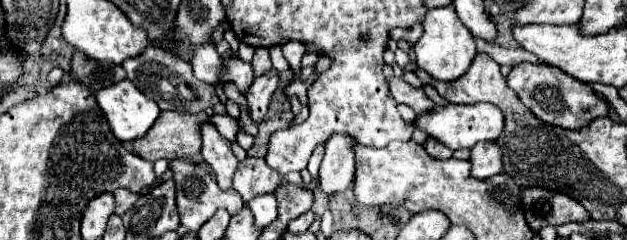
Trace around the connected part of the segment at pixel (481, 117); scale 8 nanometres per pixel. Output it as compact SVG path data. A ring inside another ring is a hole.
M477 102L467 106L447 104L447 106L435 106L433 112L421 118L415 118L413 124L453 150L459 150L459 148L471 150L477 142L495 142L501 136L501 130L505 126L505 116L501 114L501 110L497 110L497 106L489 102Z

